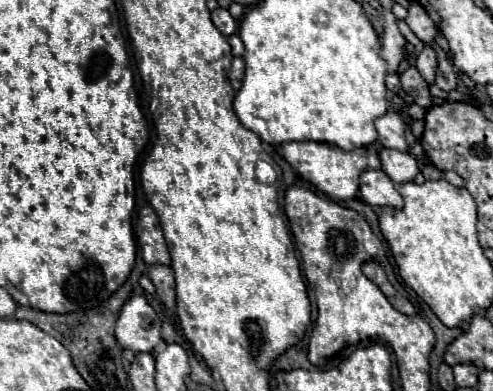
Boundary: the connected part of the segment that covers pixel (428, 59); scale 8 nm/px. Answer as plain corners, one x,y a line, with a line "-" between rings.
424,45
416,59
416,69
422,73
422,77
432,83
434,81
434,71
436,71
436,51
430,45

